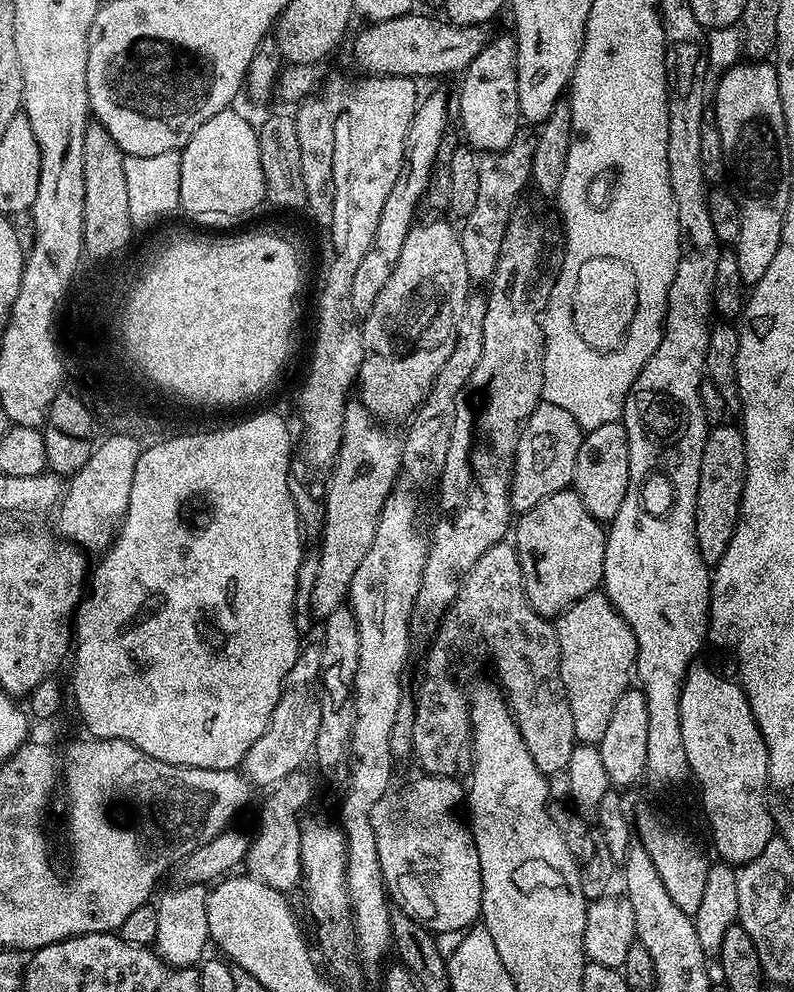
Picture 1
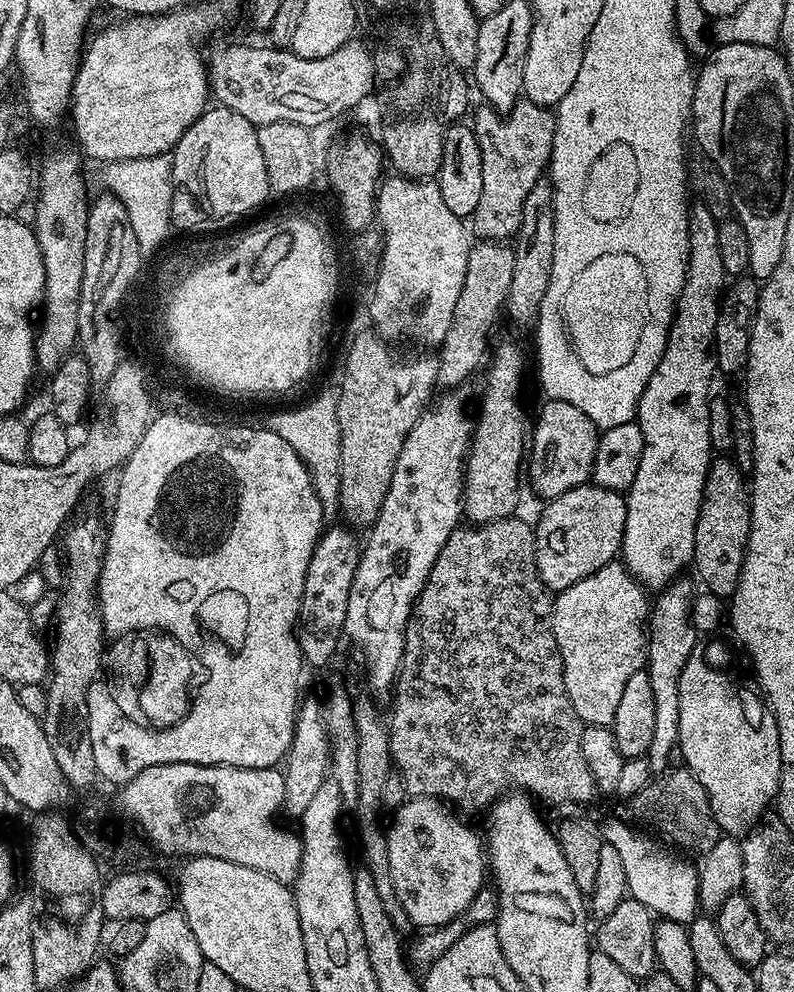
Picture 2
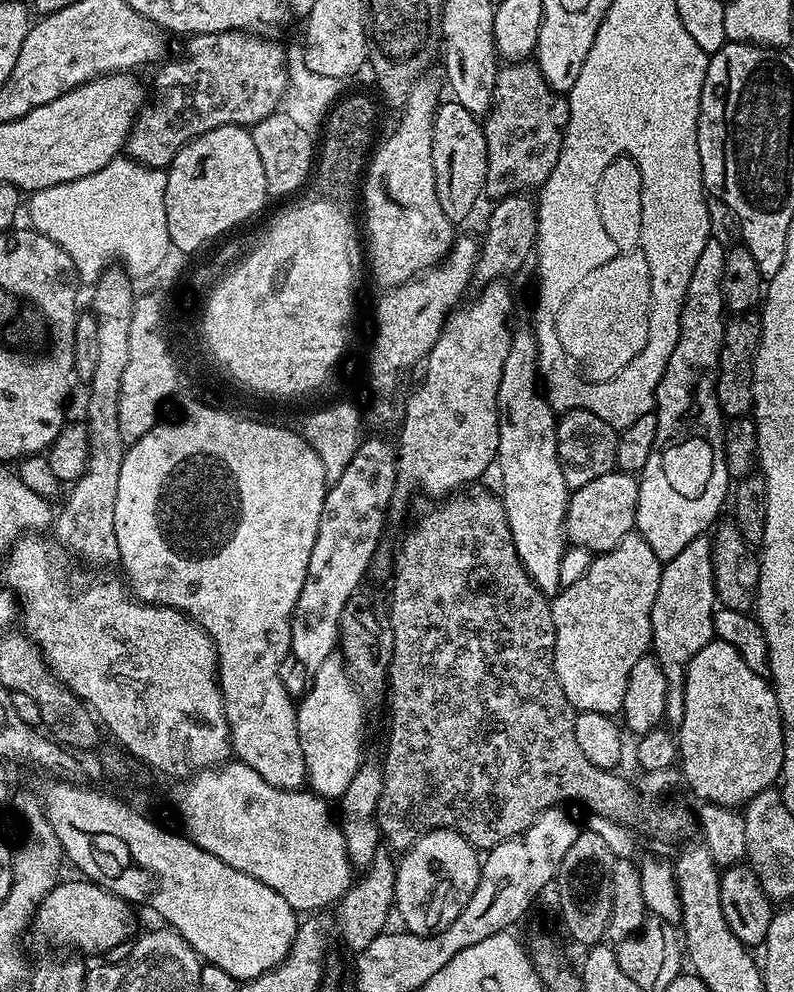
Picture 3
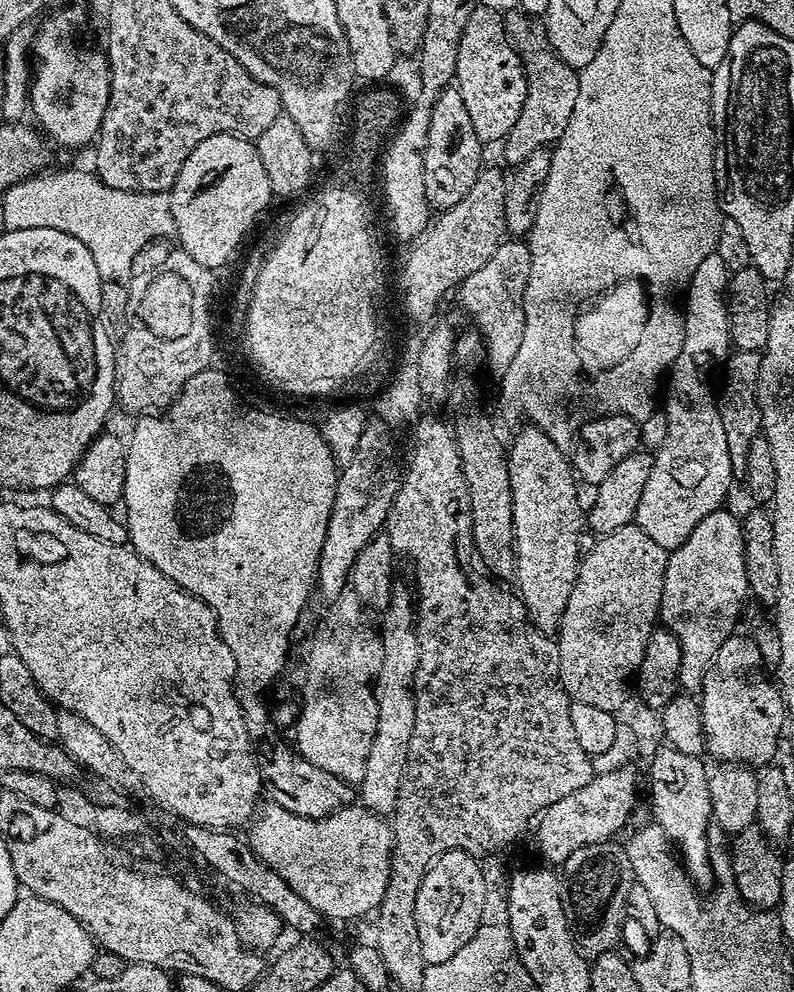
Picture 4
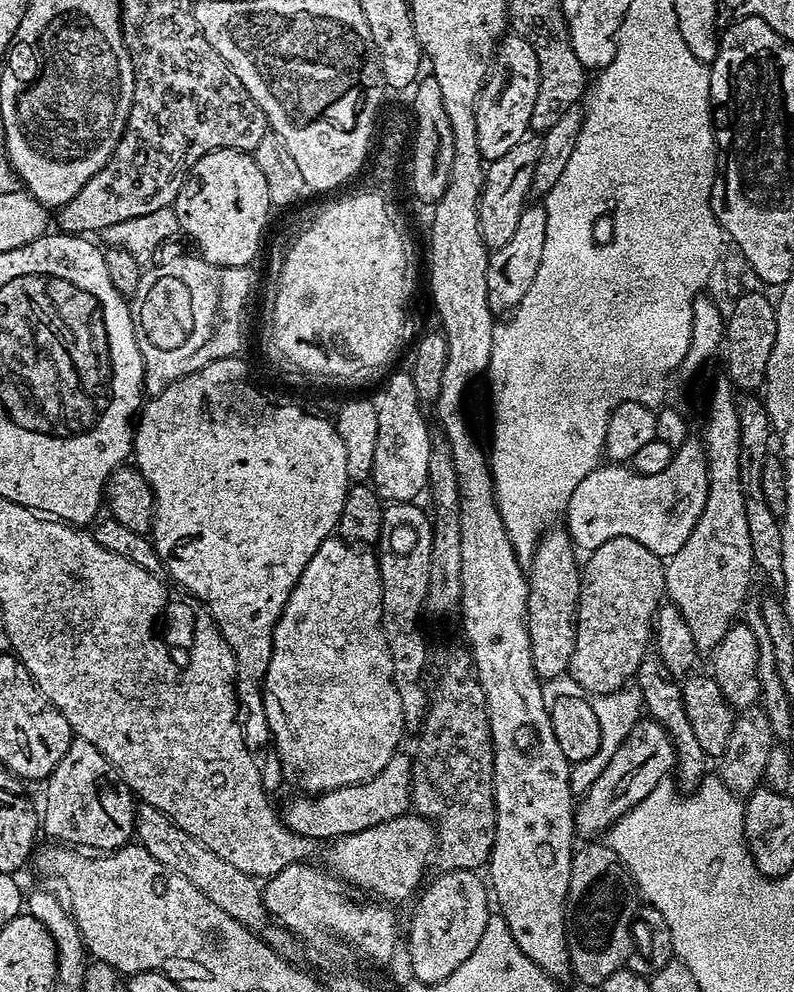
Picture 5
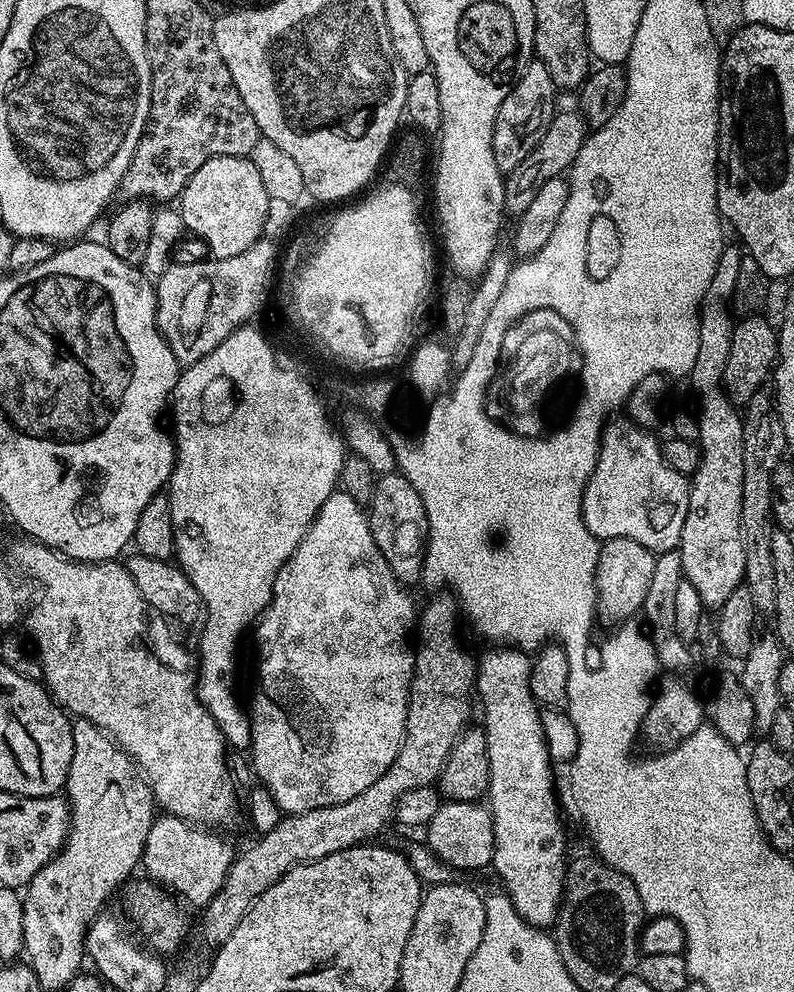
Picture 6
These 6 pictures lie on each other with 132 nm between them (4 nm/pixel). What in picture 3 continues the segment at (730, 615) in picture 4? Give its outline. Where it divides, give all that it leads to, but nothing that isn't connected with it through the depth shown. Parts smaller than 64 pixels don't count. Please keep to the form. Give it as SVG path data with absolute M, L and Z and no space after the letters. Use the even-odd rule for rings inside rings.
M707 535L694 538L694 542L686 542L682 551L674 554L674 558L661 567L658 598L654 598L654 606L650 614L651 651L662 666L662 674L666 674L664 719L672 726L679 726L682 722L682 714L686 710L684 679L688 663L698 654L698 650L702 650L702 646L706 646L714 639L716 631L712 621L718 607L712 546L713 541Z

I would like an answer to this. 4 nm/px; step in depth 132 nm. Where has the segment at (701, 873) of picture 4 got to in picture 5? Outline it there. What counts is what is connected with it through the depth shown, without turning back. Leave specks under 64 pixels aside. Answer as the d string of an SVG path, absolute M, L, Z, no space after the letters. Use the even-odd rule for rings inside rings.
M650 648L643 655L634 680L635 683L638 682L638 686L642 690L642 698L648 710L647 715L660 723L674 741L676 748L675 769L676 775L678 774L679 785L683 789L694 790L707 773L708 757L695 738L694 730L691 729L690 720L686 715L685 700L681 694L682 686L666 670L665 663L662 662L661 656L657 654L654 648Z

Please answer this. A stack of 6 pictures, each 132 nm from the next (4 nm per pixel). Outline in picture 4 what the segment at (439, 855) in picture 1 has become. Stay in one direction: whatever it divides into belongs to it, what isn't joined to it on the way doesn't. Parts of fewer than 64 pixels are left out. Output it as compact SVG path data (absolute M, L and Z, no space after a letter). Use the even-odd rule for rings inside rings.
M450 850L437 858L418 886L418 894L414 898L414 923L418 926L418 942L422 946L422 958L425 965L447 962L454 958L470 938L480 929L484 916L484 903L488 900L488 880L480 869L481 861L468 852Z

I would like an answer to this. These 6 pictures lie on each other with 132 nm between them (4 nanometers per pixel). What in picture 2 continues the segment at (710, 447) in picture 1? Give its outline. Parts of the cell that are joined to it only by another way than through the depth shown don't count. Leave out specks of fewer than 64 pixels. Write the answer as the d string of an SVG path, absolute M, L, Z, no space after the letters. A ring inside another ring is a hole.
M720 456L708 468L695 527L692 568L711 595L730 598L740 579L741 566L747 552L751 501L745 473L733 459Z

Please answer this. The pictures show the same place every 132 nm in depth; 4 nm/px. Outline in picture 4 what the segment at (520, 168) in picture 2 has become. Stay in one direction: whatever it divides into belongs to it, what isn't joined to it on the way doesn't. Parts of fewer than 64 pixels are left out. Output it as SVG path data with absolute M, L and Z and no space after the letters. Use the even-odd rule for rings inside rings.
M513 10L503 13L504 29L509 46L518 54L526 74L526 102L522 102L522 114L502 141L504 160L509 166L521 164L534 150L551 149L556 141L566 134L570 114L574 114L574 101L578 98L580 77L577 69L562 62L550 46L548 30L543 19L530 16L527 12Z

